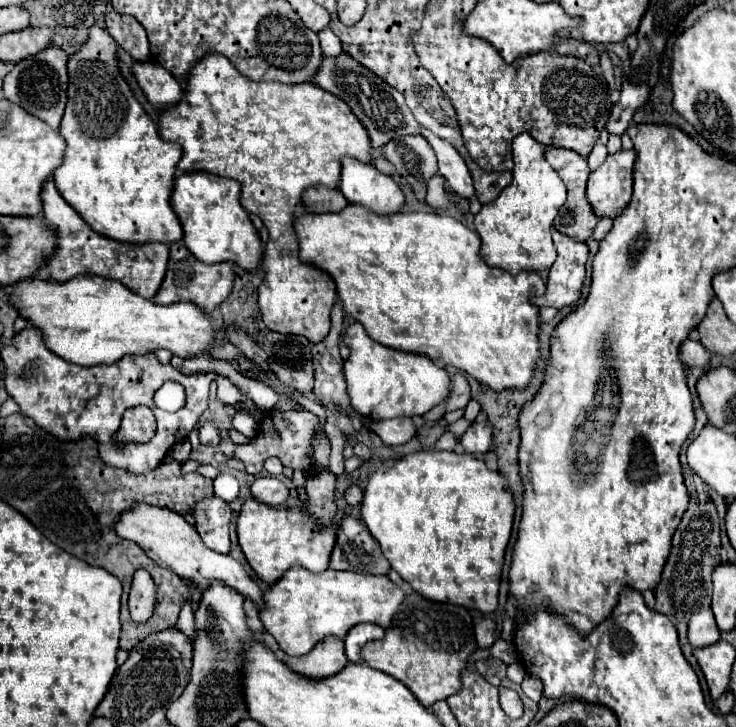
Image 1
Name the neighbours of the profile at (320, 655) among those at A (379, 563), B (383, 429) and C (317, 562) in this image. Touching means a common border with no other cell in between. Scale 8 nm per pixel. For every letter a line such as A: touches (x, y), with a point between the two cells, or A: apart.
A: apart
B: apart
C: apart

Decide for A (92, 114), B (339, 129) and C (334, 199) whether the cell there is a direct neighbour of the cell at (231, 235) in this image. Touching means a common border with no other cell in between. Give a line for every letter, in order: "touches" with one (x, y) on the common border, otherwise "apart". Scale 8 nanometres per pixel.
A: touches (174, 210)
B: touches (222, 177)
C: apart

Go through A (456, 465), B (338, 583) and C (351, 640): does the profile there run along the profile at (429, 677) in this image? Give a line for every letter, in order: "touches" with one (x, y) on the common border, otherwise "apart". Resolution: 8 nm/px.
A: touches (438, 600)
B: touches (397, 612)
C: touches (369, 642)

